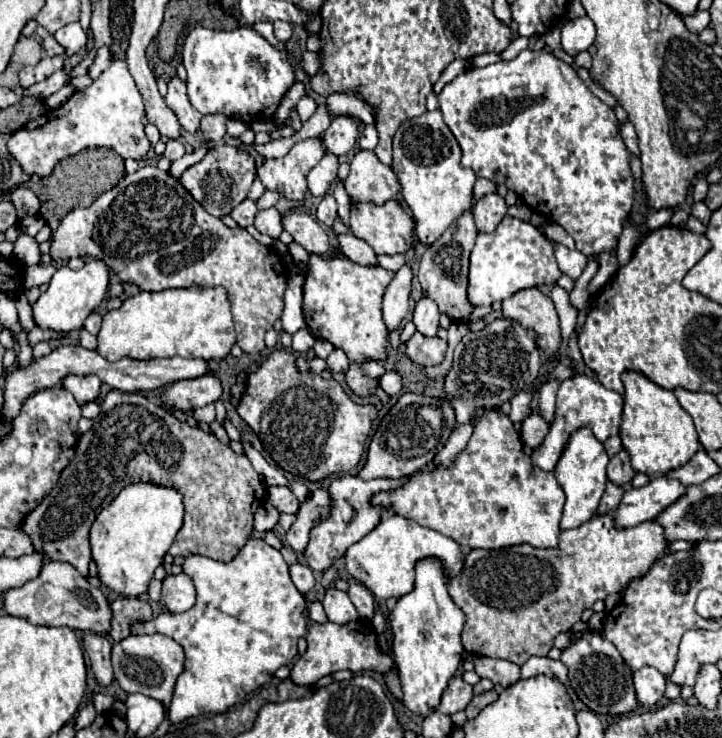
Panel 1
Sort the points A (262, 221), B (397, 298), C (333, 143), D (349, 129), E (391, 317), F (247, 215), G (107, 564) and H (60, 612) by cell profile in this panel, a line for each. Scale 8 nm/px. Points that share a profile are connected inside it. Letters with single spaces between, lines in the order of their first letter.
A
B E
C D
F
G
H

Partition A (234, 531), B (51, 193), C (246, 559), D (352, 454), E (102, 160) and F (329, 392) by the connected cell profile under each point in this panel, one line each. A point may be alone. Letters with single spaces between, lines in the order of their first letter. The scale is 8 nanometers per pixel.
A
B E
C
D F

